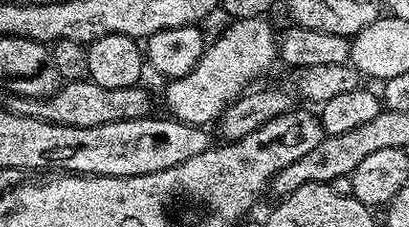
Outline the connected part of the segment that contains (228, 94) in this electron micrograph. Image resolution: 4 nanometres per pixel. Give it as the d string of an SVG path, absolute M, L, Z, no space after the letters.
M243 16L232 21L233 25L230 26L229 29L226 30L225 33L222 34L221 37L218 38L217 41L210 43L208 47L205 49L205 53L203 54L203 58L199 58L199 62L195 66L195 70L191 70L191 74L187 74L183 78L179 78L178 80L168 81L164 86L165 88L165 104L170 108L172 115L183 121L184 124L200 124L202 126L212 125L220 116L223 114L223 110L227 110L227 106L237 99L239 99L243 93L252 85L254 82L252 80L257 80L261 75L264 74L265 71L268 70L269 67L273 64L273 59L276 61L279 56L279 36L278 33L273 33L273 28L268 24L268 19L259 17L259 16Z

